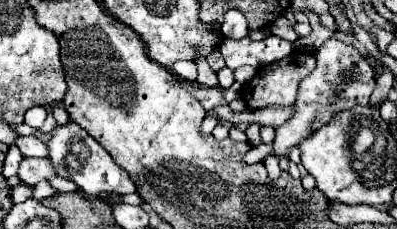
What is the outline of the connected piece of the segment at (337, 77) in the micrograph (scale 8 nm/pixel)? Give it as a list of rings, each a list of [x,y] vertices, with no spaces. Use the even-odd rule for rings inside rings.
[[[330,38],[324,42],[320,50],[316,50],[314,58],[316,58],[316,68],[298,86],[298,96],[294,102],[296,110],[292,118],[288,118],[288,122],[276,128],[276,138],[274,138],[272,152],[270,152],[272,156],[288,158],[290,150],[298,146],[304,136],[310,136],[320,126],[328,124],[340,110],[352,110],[356,106],[370,104],[370,94],[376,84],[374,70],[356,48]]]

